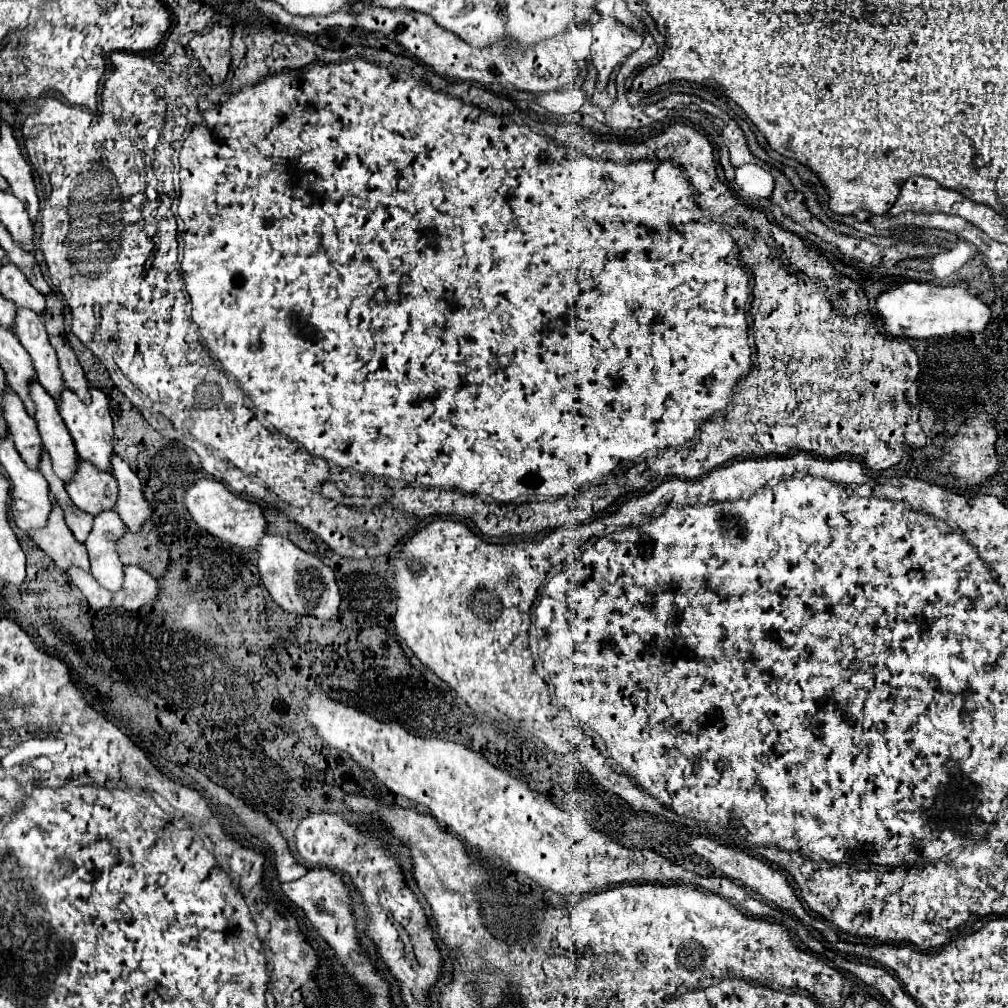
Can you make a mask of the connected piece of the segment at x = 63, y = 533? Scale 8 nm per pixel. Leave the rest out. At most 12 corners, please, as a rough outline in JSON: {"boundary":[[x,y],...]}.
{"boundary":[[53,502],[47,526],[29,536],[63,572],[89,570],[73,538]]}

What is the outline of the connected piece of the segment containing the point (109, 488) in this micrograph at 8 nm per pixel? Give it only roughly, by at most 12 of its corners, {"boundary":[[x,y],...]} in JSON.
{"boundary":[[79,462],[67,494],[93,516],[117,504],[117,480]]}

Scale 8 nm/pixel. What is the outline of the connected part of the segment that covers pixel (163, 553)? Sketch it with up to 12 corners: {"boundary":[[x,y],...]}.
{"boundary":[[155,526],[127,532],[117,544],[125,566],[135,564],[153,578],[169,566],[169,546]]}

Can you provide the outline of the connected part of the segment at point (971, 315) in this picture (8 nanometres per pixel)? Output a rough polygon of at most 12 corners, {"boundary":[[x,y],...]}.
{"boundary":[[967,282],[877,296],[895,338],[975,334],[989,306]]}

